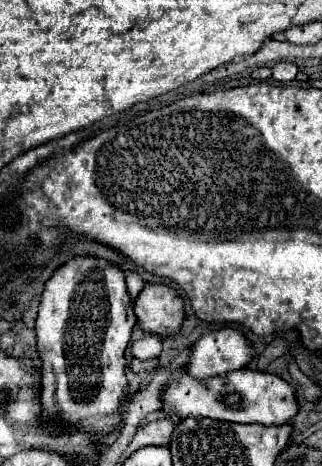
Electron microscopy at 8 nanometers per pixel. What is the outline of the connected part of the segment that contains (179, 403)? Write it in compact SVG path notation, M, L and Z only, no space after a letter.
M180 370L180 382L172 384L164 392L164 408L174 408L180 418L214 418L240 424L286 424L298 412L298 402L294 388L274 374L262 374L256 370L238 370L228 372L226 376L208 378L206 382L196 384L192 376Z

